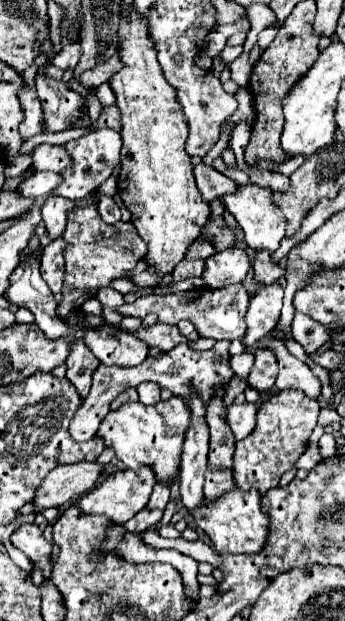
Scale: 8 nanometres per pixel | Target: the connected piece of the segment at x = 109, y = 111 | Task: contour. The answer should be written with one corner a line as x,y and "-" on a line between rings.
104,107
100,119
96,123
92,123
92,129
104,129
104,127
122,133
122,123
120,123
118,107

